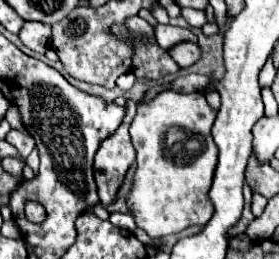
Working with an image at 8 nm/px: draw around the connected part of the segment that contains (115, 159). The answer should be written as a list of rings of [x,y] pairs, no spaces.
[[[128,100],[126,102],[126,116],[120,124],[120,128],[110,134],[106,140],[102,140],[96,156],[94,156],[94,180],[98,186],[98,198],[100,202],[112,204],[114,196],[134,162],[134,146],[128,134],[130,122],[136,114],[136,102]]]

